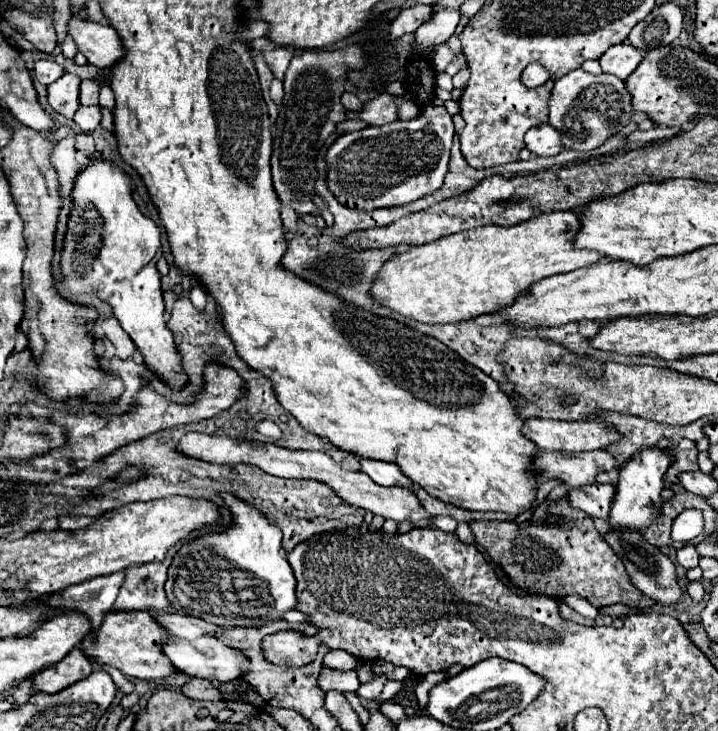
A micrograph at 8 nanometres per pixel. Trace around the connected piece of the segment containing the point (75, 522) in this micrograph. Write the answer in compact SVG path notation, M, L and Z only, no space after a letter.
M62 517L60 519L60 529L84 529L88 525L92 525L96 519L94 517Z

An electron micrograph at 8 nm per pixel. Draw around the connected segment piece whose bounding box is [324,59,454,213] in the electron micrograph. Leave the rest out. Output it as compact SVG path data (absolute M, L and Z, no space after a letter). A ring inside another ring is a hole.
M412 59L406 81L406 91L412 93L412 101L420 107L418 117L344 133L330 145L324 157L328 189L338 203L352 211L370 213L382 207L408 205L438 191L444 183L454 125L450 113L434 103L436 73L426 59Z

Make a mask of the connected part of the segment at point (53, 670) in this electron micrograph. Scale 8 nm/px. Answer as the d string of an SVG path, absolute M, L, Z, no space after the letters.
M74 647L74 651L66 655L66 659L62 659L54 667L48 667L46 671L40 671L34 677L34 689L44 693L58 693L60 689L88 677L92 671L92 661L86 659L86 653L80 647Z

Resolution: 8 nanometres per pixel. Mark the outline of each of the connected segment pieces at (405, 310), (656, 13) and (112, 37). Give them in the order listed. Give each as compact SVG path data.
M554 211L536 215L534 219L522 221L512 227L486 225L470 231L458 231L454 235L446 235L424 245L408 247L406 251L396 253L382 265L380 273L374 277L374 283L370 287L370 297L394 313L430 325L468 321L472 317L498 311L510 305L516 295L526 293L532 283L556 273L568 273L578 267L588 267L604 257L596 251L582 251L572 247L570 231L574 231L576 225L578 223L574 211Z
M662 3L660 7L656 5L646 19L636 23L634 31L628 35L628 41L642 53L670 45L682 31L682 19L684 13L676 3Z
M72 17L68 23L68 35L72 35L86 59L102 69L112 67L124 55L118 33L106 23Z

